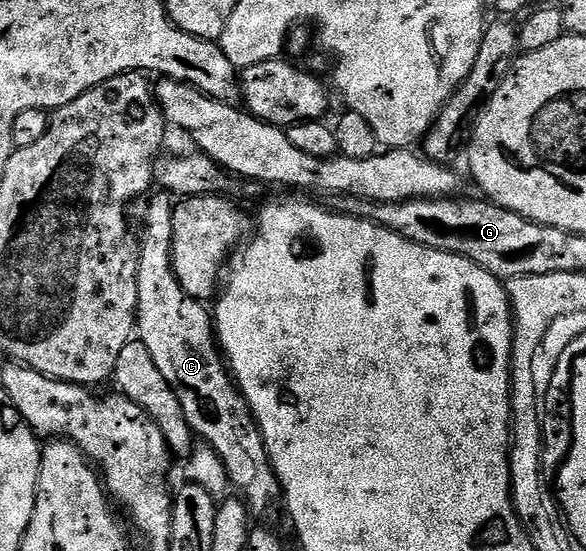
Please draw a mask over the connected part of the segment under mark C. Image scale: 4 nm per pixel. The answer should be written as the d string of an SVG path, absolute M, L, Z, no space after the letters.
M166 193L151 194L150 204L146 207L146 224L142 227L142 243L140 239L140 254L138 256L138 318L136 320L136 335L141 346L152 353L152 361L156 361L156 369L164 373L164 381L172 385L176 397L180 401L180 409L184 409L184 417L188 417L188 425L195 436L205 446L214 450L224 461L224 469L230 478L230 486L236 492L237 498L245 503L251 516L258 517L269 507L279 506L283 498L282 487L264 445L264 437L258 428L250 406L238 389L238 384L231 375L229 366L219 348L214 334L214 320L205 302L194 299L180 285L172 265L172 217L175 204Z

